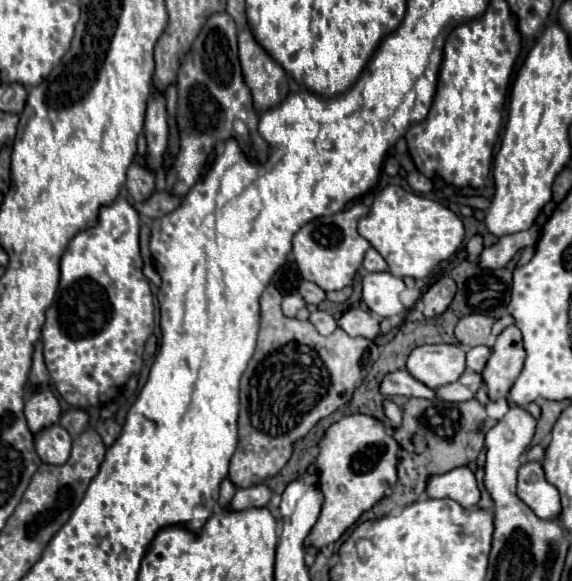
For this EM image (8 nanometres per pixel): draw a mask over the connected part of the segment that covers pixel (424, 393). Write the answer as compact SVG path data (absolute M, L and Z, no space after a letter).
M392 371L388 375L384 375L382 383L380 383L380 393L390 397L390 395L404 395L404 397L426 397L426 399L434 399L436 393L428 387L424 387L424 383L416 383L416 379L412 379L408 375L408 371Z

